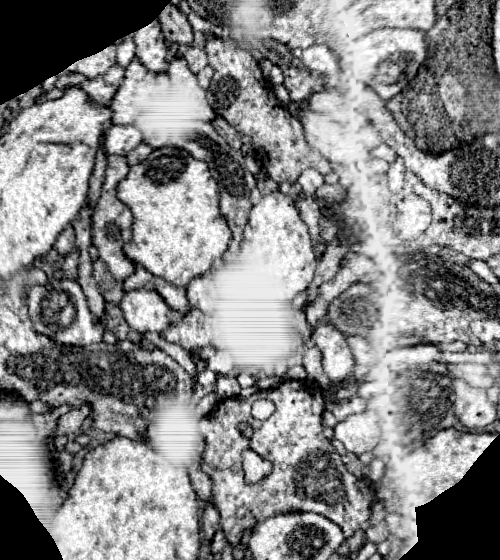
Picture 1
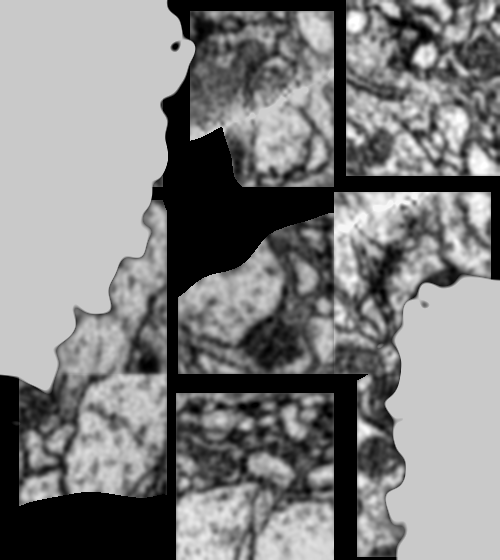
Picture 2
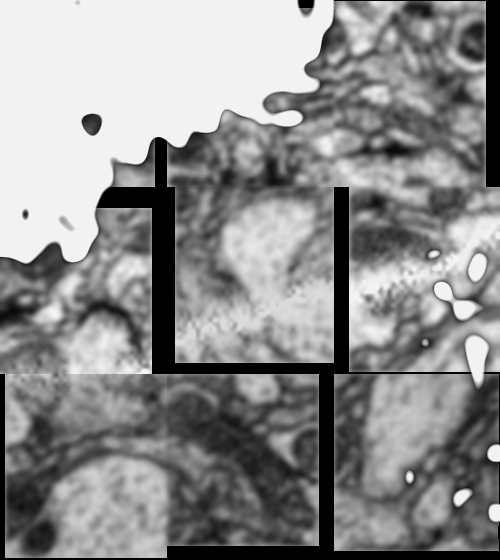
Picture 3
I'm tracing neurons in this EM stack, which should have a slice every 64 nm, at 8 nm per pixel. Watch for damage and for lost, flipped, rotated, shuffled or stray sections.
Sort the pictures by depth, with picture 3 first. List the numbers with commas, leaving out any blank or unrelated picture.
3, 1, 2

